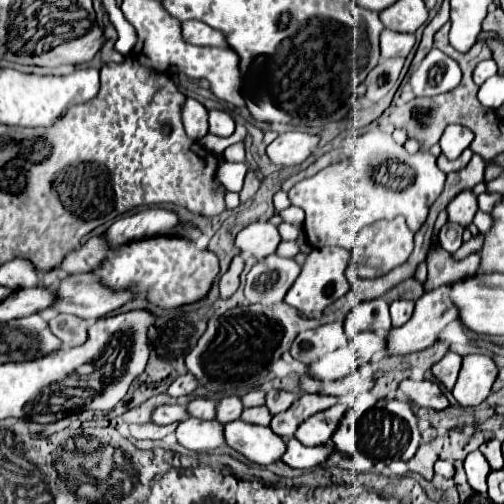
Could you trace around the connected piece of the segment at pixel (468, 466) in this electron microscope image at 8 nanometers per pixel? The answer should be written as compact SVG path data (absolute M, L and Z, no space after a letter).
M476 450L476 452L468 454L466 460L464 460L464 470L466 470L466 476L468 476L470 486L472 486L476 492L484 494L484 492L488 490L486 478L488 478L488 474L490 474L490 466L488 466L486 458L482 456L482 452Z

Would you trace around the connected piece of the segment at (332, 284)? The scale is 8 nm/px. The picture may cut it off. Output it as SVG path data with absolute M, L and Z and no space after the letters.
M320 248L320 250L312 250L308 254L308 260L302 266L300 278L296 278L296 282L292 284L292 290L288 290L284 302L290 304L292 308L300 310L300 314L304 314L306 318L316 318L320 316L330 304L334 304L336 300L340 300L342 296L348 294L350 290L350 282L346 278L346 268L350 262L350 252L346 248Z

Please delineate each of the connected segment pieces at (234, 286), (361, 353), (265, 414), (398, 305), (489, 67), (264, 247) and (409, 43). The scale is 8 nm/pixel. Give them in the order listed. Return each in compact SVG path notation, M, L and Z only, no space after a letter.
M238 254L238 256L234 256L228 272L226 272L226 274L220 278L220 282L218 282L220 298L230 298L230 296L238 290L238 284L240 284L238 276L240 276L242 268L244 268L244 258Z
M362 332L344 348L328 352L312 362L308 366L308 376L316 380L340 380L352 374L362 364L370 362L376 352L384 350L384 344L386 332Z
M258 406L258 408L246 408L244 414L240 416L242 420L246 422L252 422L252 424L260 424L260 426L270 426L270 420L272 420L272 414L266 406Z
M396 300L390 304L390 316L392 316L392 326L404 326L404 322L410 320L414 312L414 302L410 300Z
M484 60L476 66L474 70L474 82L480 86L484 84L488 78L492 78L492 74L498 74L498 68L496 68L496 62L494 60Z
M268 220L252 222L236 236L236 246L244 254L252 254L256 258L270 256L278 248L278 244L280 244L278 228Z
M384 30L380 36L380 48L382 48L382 58L394 58L394 56L408 56L410 50L416 44L414 34L400 34L394 30Z

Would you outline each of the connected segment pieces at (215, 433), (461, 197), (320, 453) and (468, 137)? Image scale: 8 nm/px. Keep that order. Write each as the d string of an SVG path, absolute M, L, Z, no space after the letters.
M188 418L178 424L176 438L186 450L192 452L210 452L220 444L224 444L222 424L216 420L210 422L210 420Z
M464 190L460 192L450 204L448 204L448 220L456 222L456 224L470 224L474 214L478 212L478 200L472 194L472 190Z
M290 438L290 440L286 440L286 452L282 454L282 462L288 464L290 468L310 470L310 468L324 464L330 452L332 452L332 448L326 448L326 446L308 448L302 442L298 442L296 438Z
M452 124L444 130L442 138L440 138L440 146L442 146L442 154L446 154L446 158L450 160L456 160L472 142L474 134L460 126L460 124Z

